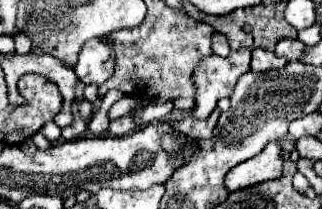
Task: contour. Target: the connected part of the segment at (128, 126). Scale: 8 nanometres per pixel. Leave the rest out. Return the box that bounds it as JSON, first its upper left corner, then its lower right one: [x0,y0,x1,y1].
[109,115,137,135]

